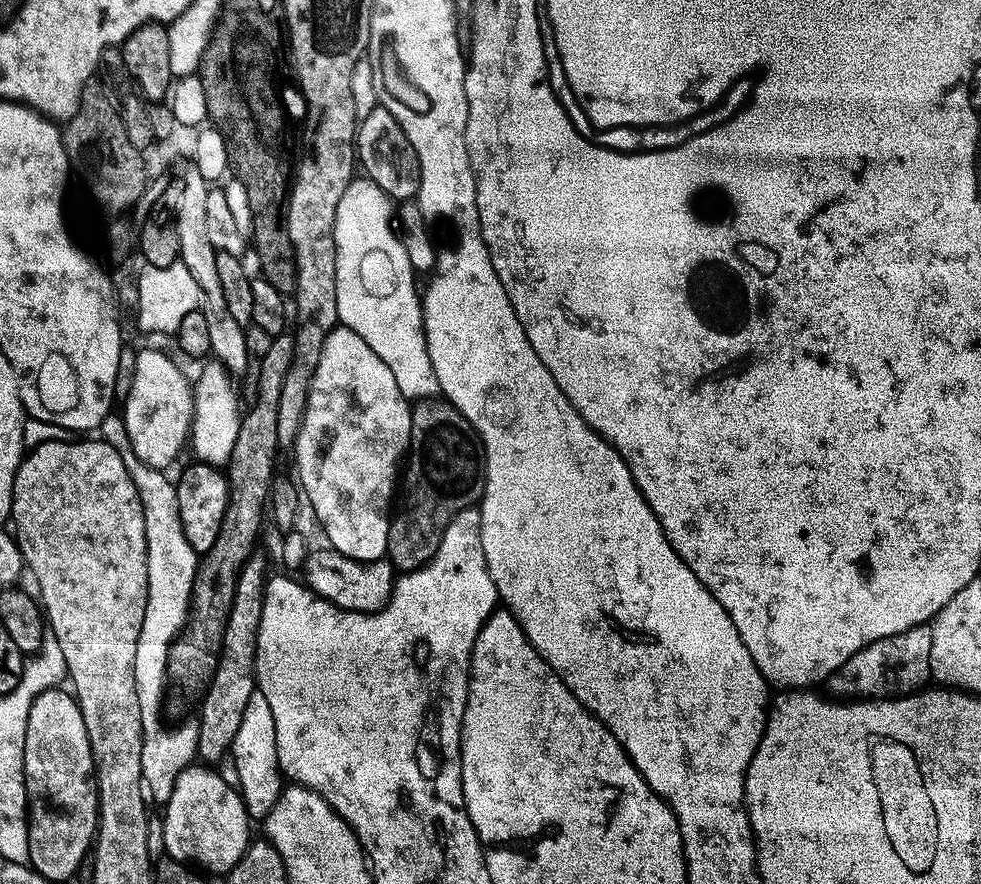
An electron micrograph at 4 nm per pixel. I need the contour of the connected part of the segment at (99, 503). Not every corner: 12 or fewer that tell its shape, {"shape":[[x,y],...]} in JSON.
{"shape":[[103,438],[35,445],[11,527],[90,750],[142,762],[146,518]]}

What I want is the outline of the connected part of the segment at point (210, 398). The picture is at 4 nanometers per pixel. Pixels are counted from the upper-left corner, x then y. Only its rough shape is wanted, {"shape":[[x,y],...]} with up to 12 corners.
{"shape":[[219,362],[192,389],[190,452],[227,465],[242,407]]}

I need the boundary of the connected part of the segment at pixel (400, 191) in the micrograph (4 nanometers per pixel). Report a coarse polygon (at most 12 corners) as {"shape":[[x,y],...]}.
{"shape":[[379,104],[357,125],[365,175],[393,201],[419,195],[417,152]]}

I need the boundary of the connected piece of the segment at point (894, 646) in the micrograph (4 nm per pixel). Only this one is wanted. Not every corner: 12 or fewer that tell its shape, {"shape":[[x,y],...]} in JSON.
{"shape":[[931,623],[882,638],[826,681],[836,698],[910,696],[932,680]]}

